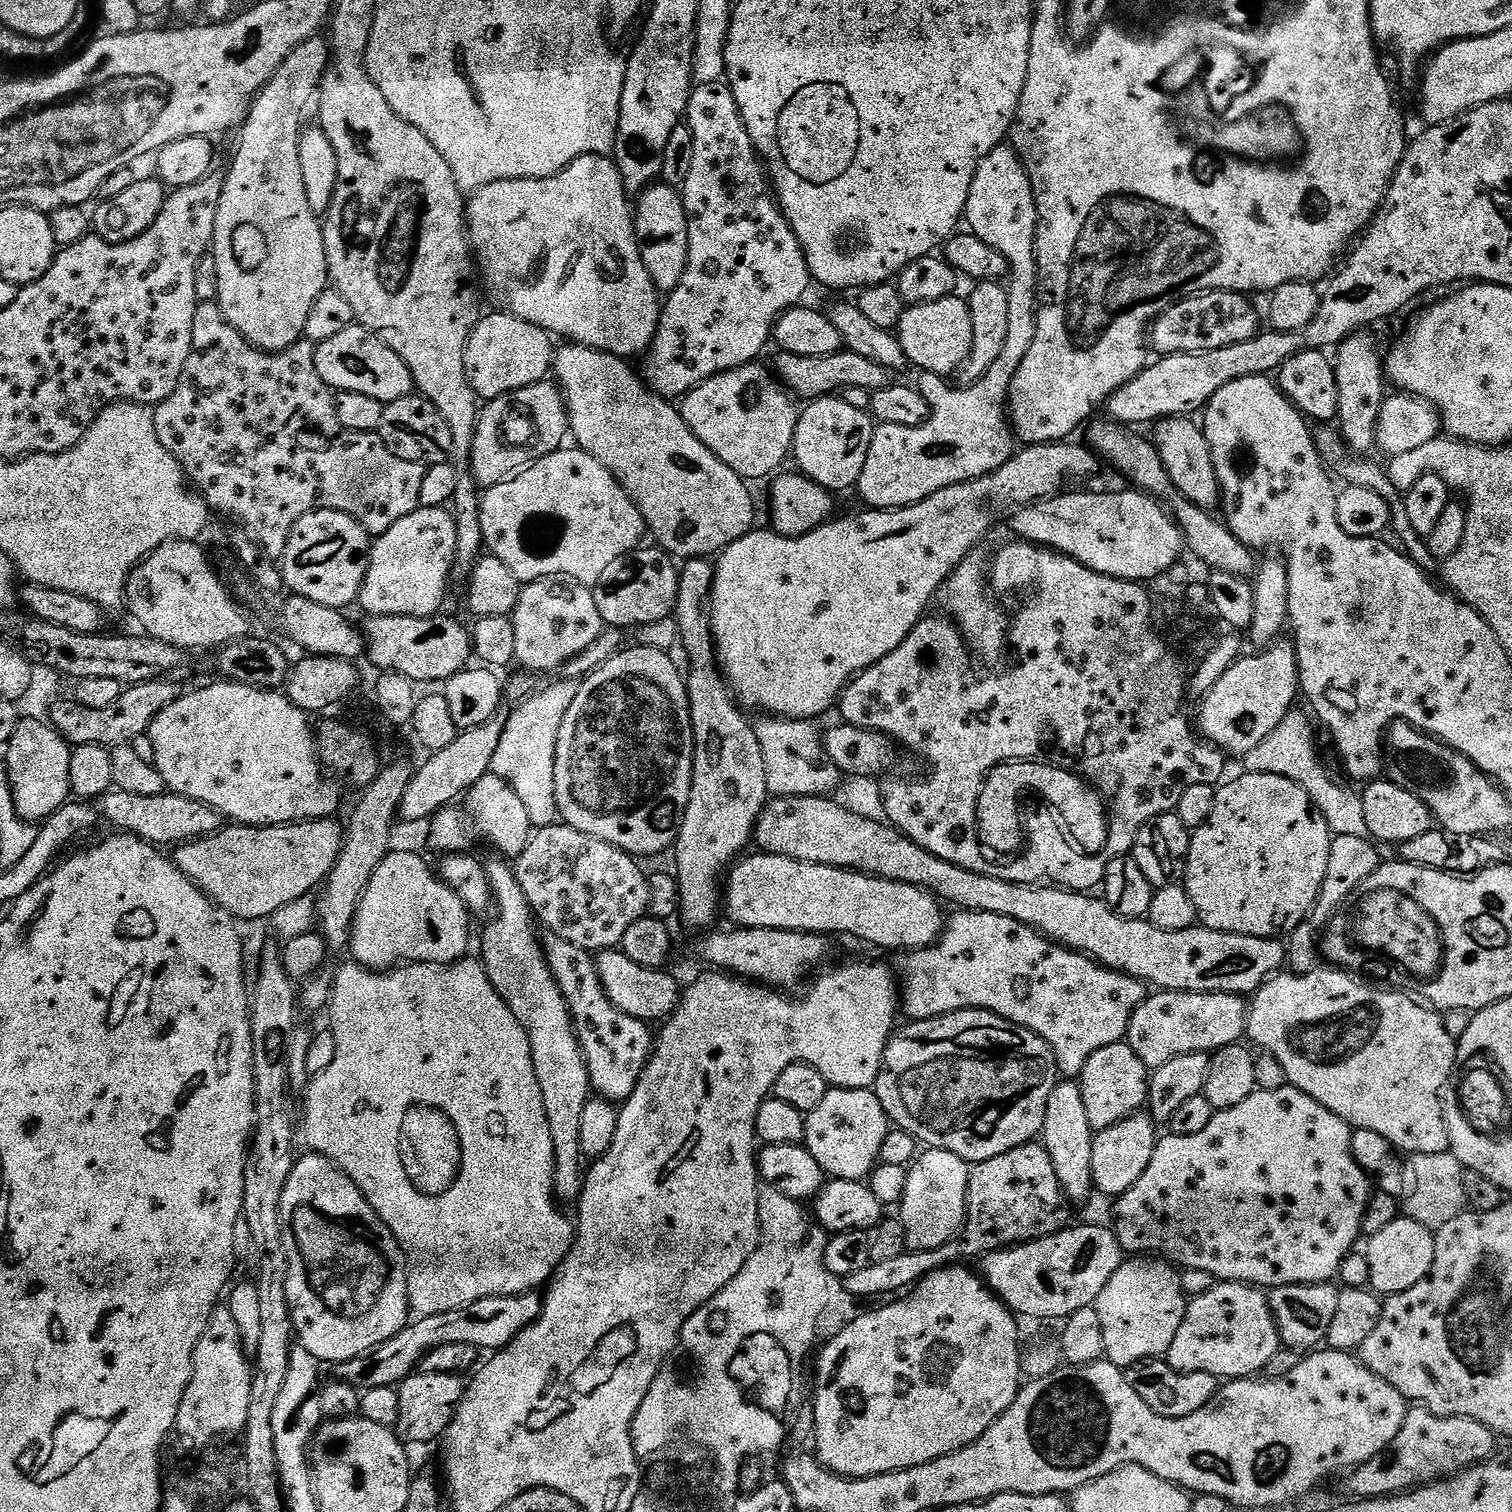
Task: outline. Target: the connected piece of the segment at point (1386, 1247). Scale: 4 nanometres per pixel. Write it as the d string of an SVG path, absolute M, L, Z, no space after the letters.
M1397 1218L1394 1222L1390 1222L1390 1226L1378 1230L1378 1234L1367 1237L1366 1243L1368 1243L1366 1255L1370 1262L1370 1288L1381 1297L1387 1298L1399 1292L1410 1290L1414 1286L1418 1286L1418 1282L1422 1282L1432 1273L1436 1237L1433 1229L1422 1226L1418 1222L1407 1218Z

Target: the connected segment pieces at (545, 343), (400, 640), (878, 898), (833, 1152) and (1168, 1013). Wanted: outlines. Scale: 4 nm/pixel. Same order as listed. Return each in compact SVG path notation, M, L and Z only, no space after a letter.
M492 310L476 323L466 346L466 374L470 386L481 401L497 400L507 392L516 392L537 384L549 375L554 364L553 337L538 326L503 310Z
M437 614L434 616L423 616L422 618L414 618L413 616L373 616L367 622L368 625L363 625L362 631L366 637L366 656L367 659L372 659L372 664L376 667L376 670L380 672L397 672L402 674L406 678L410 678L417 685L423 686L423 684L432 684L437 682L443 682L448 680L454 674L464 671L469 667L470 661L473 659L474 653L472 650L472 637L467 627L463 628L456 620L451 620L450 617L444 616L445 614Z
M757 851L755 855L745 855L737 859L726 876L722 908L726 916L728 912L733 925L817 934L845 932L846 935L853 936L856 940L865 940L876 948L889 948L892 952L901 951L900 953L904 954L915 952L917 948L929 948L944 932L945 905L925 888L897 880L887 880L881 876L869 876L866 872L854 872L851 868L798 862L794 858L775 856L769 852Z
M829 1087L826 1098L814 1111L807 1113L804 1121L804 1147L814 1154L818 1166L833 1180L867 1181L876 1167L882 1142L890 1131L890 1121L882 1110L882 1102L878 1102L875 1091L866 1088L833 1088Z
M1156 990L1134 1010L1126 1042L1149 1070L1155 1070L1182 1054L1211 1054L1219 1048L1241 1043L1248 1031L1248 1009L1245 997L1234 992Z

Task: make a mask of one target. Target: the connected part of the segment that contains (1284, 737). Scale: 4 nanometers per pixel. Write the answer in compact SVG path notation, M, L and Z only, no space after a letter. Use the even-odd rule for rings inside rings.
M1293 710L1274 726L1274 731L1259 746L1254 746L1250 754L1242 758L1243 767L1249 772L1274 774L1302 786L1312 805L1326 818L1328 828L1333 836L1350 834L1353 838L1369 838L1366 826L1366 814L1362 811L1362 795L1359 791L1351 792L1343 788L1338 781L1332 780L1330 773L1324 769L1320 754L1316 750L1316 738L1312 734L1313 721L1303 716L1299 710ZM1312 723L1312 724L1311 724Z

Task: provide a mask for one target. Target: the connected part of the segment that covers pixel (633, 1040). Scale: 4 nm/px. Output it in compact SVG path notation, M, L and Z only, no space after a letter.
M551 934L545 935L542 943L544 957L548 959L552 977L558 982L558 990L562 990L562 994L566 998L568 1009L572 1015L572 1024L576 1027L576 1037L584 1055L589 1082L592 1083L591 1091L597 1097L613 1102L628 1100L630 1094L634 1094L638 1078L644 1073L644 1067L648 1065L654 1047L653 1033L648 1033L649 1025L630 1014L622 1014L622 1010L618 1010L610 1002L610 998L606 998L604 987L598 978L593 953Z

